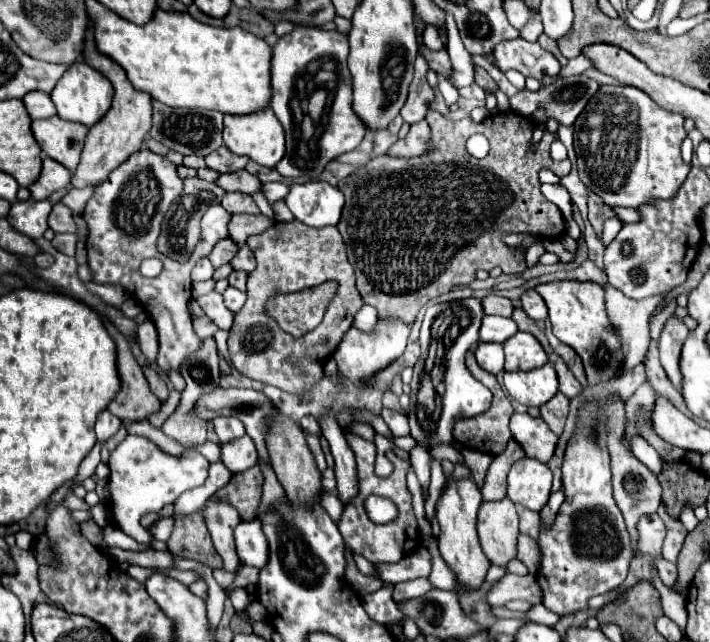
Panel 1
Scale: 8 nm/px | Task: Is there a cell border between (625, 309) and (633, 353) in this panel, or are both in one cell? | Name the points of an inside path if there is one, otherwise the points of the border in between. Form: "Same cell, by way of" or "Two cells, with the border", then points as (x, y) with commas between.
Same cell, by way of (634, 331)

